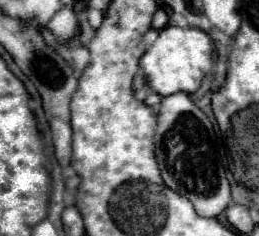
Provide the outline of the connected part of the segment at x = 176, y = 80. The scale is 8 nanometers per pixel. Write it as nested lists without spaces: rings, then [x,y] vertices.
[[[165,27],[153,47],[141,57],[139,69],[145,77],[145,83],[151,91],[159,93],[161,97],[173,95],[173,93],[195,93],[201,87],[201,81],[211,73],[213,69],[213,41],[209,35],[195,27]]]

